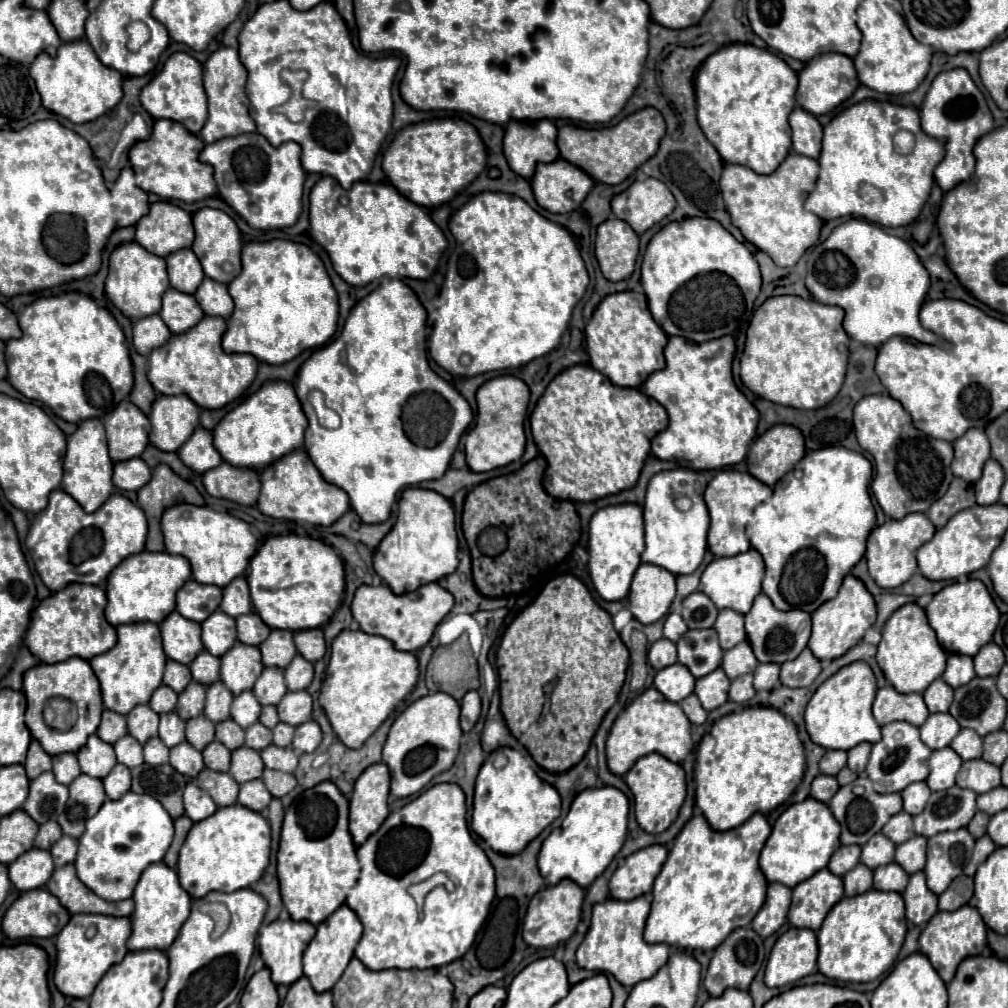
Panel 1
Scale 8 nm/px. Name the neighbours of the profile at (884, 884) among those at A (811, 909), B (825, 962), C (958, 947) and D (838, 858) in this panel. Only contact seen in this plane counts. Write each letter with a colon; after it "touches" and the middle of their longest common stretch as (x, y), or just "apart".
A: apart
B: touches (887, 891)
C: apart
D: apart

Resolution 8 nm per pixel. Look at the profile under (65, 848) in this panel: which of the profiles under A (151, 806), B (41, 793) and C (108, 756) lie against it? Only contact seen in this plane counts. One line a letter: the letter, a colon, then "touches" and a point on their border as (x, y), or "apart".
A: touches (76, 851)
B: apart
C: apart

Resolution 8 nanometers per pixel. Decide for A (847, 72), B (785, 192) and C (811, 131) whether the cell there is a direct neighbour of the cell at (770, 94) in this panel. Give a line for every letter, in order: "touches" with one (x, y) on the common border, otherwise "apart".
A: touches (796, 88)
B: touches (753, 169)
C: touches (790, 128)

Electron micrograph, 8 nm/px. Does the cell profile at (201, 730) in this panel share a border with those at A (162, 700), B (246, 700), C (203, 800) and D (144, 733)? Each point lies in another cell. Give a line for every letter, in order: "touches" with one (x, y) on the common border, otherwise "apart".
A: apart
B: apart
C: apart
D: apart

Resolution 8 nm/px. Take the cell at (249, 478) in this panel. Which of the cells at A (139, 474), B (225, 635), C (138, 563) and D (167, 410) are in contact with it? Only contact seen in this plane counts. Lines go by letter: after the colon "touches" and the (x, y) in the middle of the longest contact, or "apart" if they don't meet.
A: apart
B: apart
C: apart
D: apart

